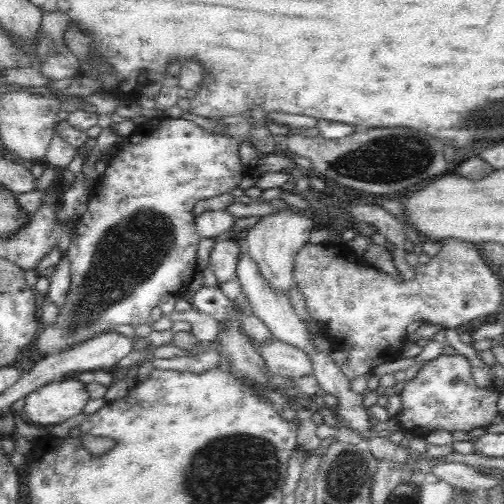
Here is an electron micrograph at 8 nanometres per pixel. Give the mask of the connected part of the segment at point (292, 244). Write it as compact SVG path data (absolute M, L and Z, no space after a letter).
M290 206L288 210L268 214L260 218L258 222L246 230L243 235L243 244L248 248L250 258L255 262L261 277L269 284L276 294L288 296L294 284L294 256L308 243L310 233L316 228L316 224L310 218L304 216L303 210Z

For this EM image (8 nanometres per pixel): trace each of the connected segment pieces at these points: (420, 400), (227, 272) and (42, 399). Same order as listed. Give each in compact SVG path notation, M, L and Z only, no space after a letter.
M441 354L426 361L415 374L409 376L401 395L402 409L395 419L404 431L422 438L436 430L469 433L476 428L490 426L500 414L497 409L500 391L496 386L476 387L472 365L463 354Z
M231 239L216 242L210 253L209 266L215 272L219 284L238 280L236 268L240 260L240 250L243 245L239 241Z
M62 379L37 388L24 399L24 418L39 427L66 422L81 414L91 400L82 382Z

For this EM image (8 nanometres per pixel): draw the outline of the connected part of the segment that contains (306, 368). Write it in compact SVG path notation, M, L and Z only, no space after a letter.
M270 337L255 346L258 354L265 360L267 370L273 372L276 377L294 380L312 374L312 362L309 356L294 345Z

